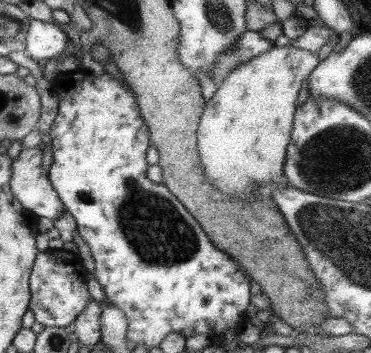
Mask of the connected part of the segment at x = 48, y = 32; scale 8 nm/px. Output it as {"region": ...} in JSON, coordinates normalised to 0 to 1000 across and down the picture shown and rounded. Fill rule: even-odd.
{"region":[[[84,51],[70,102],[70,147],[89,170],[132,170],[164,153],[181,102],[143,65]]]}

